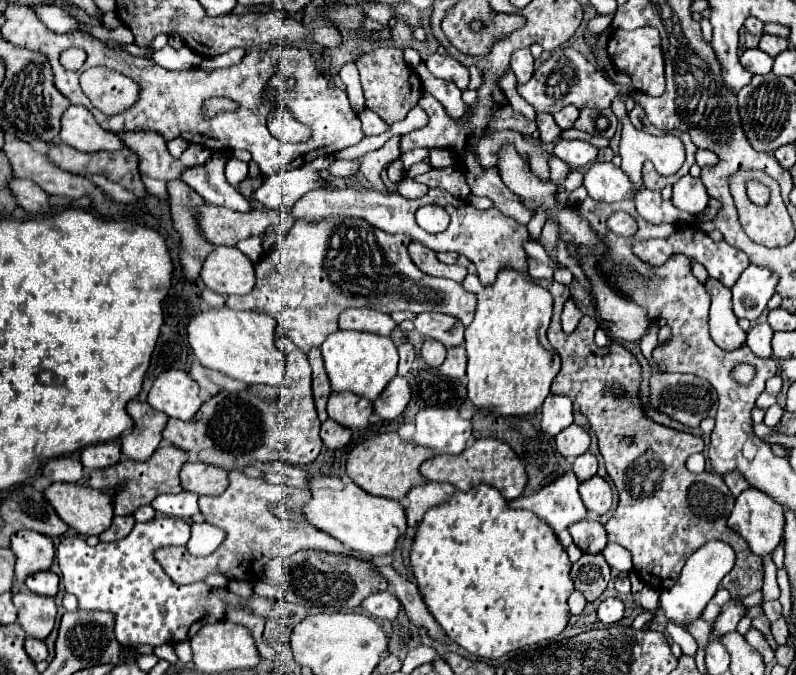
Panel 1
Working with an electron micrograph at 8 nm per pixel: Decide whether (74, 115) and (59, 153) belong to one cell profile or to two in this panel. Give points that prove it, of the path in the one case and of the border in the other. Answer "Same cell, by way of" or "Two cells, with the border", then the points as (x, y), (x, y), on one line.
Two cells, with the border (57, 140), (86, 153), (117, 151), (126, 148)

